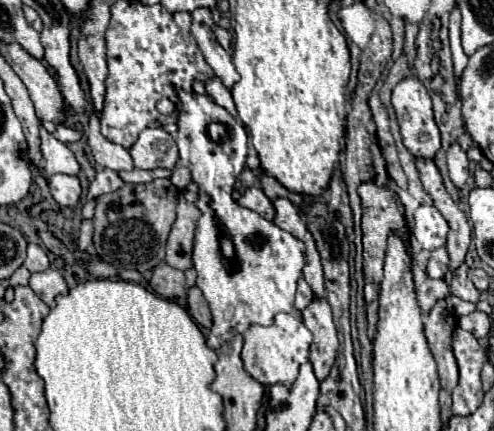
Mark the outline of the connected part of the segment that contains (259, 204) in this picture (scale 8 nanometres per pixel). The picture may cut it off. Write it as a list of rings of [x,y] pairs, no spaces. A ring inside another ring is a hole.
[[[248,188],[248,190],[244,190],[244,194],[238,200],[238,204],[244,206],[244,208],[250,208],[254,212],[258,212],[266,220],[274,218],[274,206],[272,206],[272,202],[266,198],[266,194],[260,188]]]

